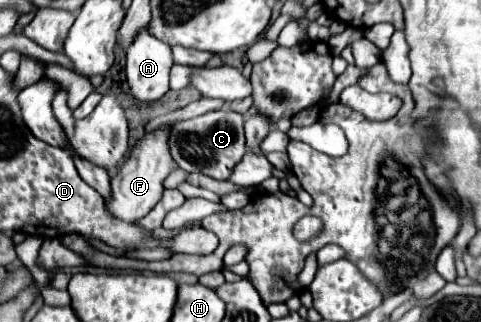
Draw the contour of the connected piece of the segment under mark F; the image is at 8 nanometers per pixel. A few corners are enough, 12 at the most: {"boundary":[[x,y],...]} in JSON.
{"boundary":[[169,126],[145,134],[111,178],[113,218],[135,224],[175,166]]}

